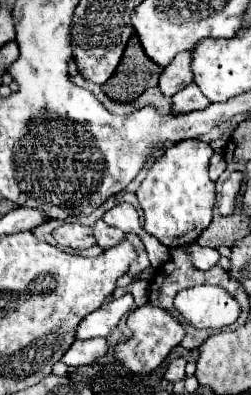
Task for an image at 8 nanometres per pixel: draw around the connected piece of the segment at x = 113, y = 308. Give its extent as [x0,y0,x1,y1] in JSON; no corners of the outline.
[78,293,134,339]

